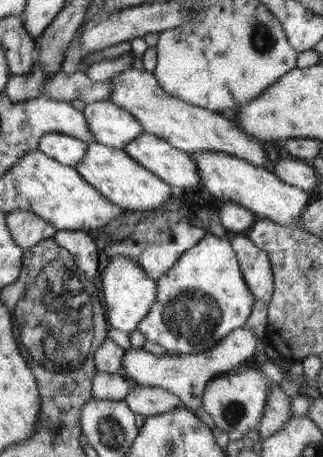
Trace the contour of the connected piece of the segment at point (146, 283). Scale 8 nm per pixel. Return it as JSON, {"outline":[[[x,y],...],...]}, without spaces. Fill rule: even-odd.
{"outline":[[[117,254],[108,260],[108,266],[103,271],[101,282],[110,327],[127,333],[137,330],[141,319],[151,311],[151,305],[157,301],[157,280],[149,278],[135,260]]]}

